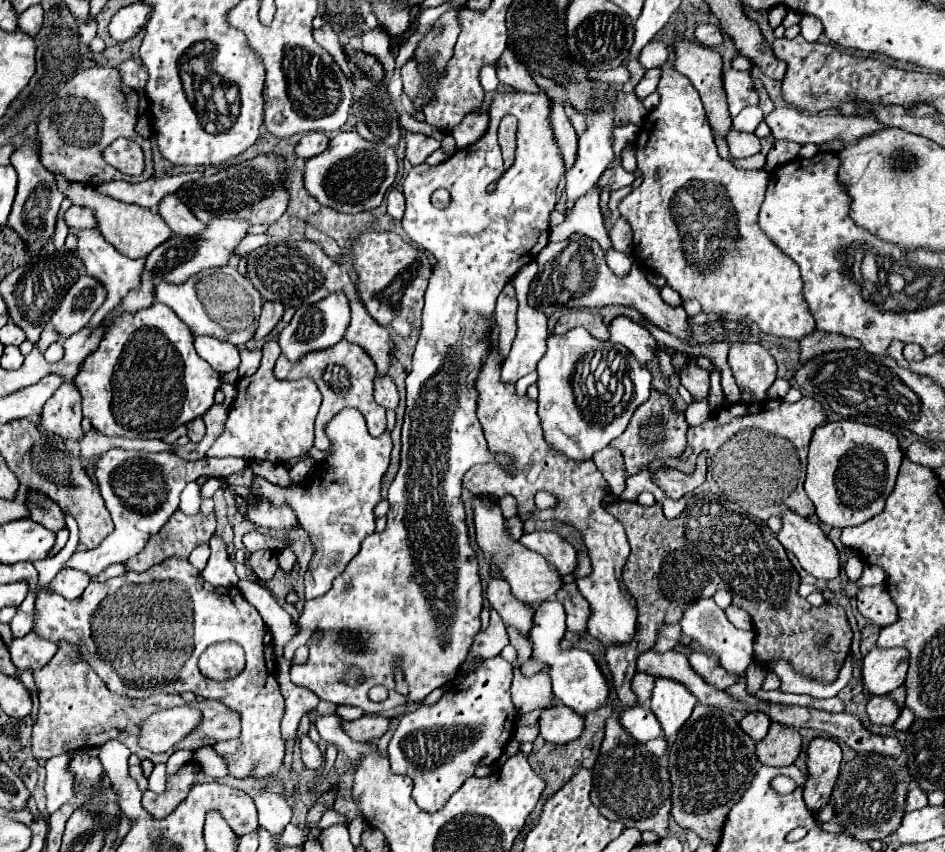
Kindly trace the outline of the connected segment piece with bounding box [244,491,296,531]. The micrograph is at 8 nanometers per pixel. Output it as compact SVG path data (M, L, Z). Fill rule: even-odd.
M248 491L248 497L244 497L246 503L248 503L248 519L250 519L254 525L266 527L266 529L280 529L280 531L290 531L290 529L296 527L296 515L294 515L292 509L288 509L288 507L274 507L274 505L270 505L266 499L262 499L260 495L254 495L254 491ZM248 497L258 499L260 505L258 505L258 507L250 507L250 499L248 499Z

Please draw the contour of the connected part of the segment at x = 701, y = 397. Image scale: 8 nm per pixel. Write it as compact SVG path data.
M692 359L688 361L688 367L680 373L680 381L696 401L708 401L708 395L710 395L710 383L708 383L710 381L710 373L706 369L696 367L696 363Z

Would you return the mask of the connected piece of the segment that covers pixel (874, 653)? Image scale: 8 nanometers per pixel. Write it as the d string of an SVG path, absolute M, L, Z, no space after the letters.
M874 647L862 659L862 685L870 695L888 695L906 679L908 651Z

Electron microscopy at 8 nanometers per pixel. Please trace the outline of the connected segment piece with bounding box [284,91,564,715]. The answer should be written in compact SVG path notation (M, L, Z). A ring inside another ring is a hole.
M498 91L488 115L488 131L472 147L458 149L450 159L434 167L428 163L412 167L402 183L406 197L402 229L418 247L430 251L436 257L436 265L426 289L422 329L412 355L412 371L406 377L406 415L402 425L400 469L386 497L390 503L390 511L386 515L388 525L382 533L372 533L362 541L360 553L348 563L346 571L334 579L334 585L328 593L304 603L304 611L296 621L300 631L290 639L288 647L284 647L286 659L292 659L294 651L302 645L308 645L310 649L306 665L290 665L292 683L308 687L322 701L360 707L366 715L386 713L406 703L420 701L432 689L450 683L460 673L460 667L472 647L472 639L480 631L480 611L484 601L482 579L476 551L468 539L466 509L460 497L464 473L476 463L486 463L492 459L484 431L476 417L476 379L482 371L486 355L490 353L496 297L520 271L520 267L534 261L536 255L546 247L550 233L550 213L556 205L556 187L564 175L564 163L550 129L550 107L546 93L530 95ZM504 115L514 115L518 119L518 151L510 169L504 169L496 137L498 123ZM492 183L496 183L496 189L490 193L488 185ZM440 187L448 189L452 197L450 207L444 211L434 209L430 203L432 193ZM314 631L322 633L318 643L310 641ZM396 655L402 655L404 681L410 687L406 697L396 691L396 681L392 675L392 661ZM348 663L354 663L364 671L366 681L360 687L342 685L344 667ZM374 685L388 687L390 695L386 701L375 703L370 700L368 691Z

